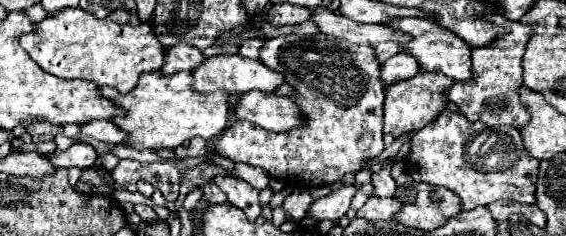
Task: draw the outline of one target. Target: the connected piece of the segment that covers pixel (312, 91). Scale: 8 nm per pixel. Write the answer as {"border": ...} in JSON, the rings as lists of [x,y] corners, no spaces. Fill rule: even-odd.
{"border":[[[322,33],[316,35],[286,35],[266,39],[260,49],[260,61],[274,71],[286,75],[286,83],[294,89],[290,99],[298,103],[302,111],[302,119],[306,123],[302,127],[294,127],[290,131],[272,133],[254,123],[232,123],[216,141],[216,151],[234,163],[248,163],[264,169],[270,177],[282,181],[292,189],[312,189],[330,185],[340,181],[348,173],[356,173],[362,169],[366,159],[372,159],[382,153],[382,101],[384,101],[384,85],[380,81],[380,63],[376,59],[374,47],[370,45],[354,45],[344,39],[334,39]]]}

